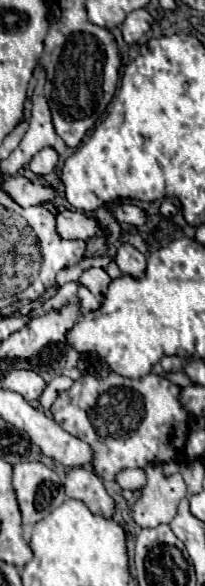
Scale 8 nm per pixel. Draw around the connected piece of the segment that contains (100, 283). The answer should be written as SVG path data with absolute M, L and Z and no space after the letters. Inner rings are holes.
M89 267L87 271L83 271L83 275L79 277L79 283L83 283L93 295L101 297L105 293L105 287L109 287L111 279L109 275L101 269L101 267Z

